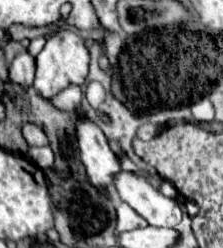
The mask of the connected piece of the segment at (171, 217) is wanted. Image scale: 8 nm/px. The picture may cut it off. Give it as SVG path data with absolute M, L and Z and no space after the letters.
M121 171L115 177L119 199L131 205L149 225L175 227L183 219L183 209L175 199L163 197L155 191L145 177Z

